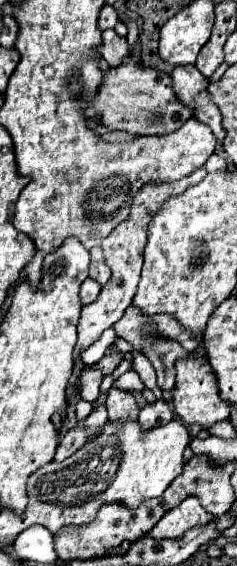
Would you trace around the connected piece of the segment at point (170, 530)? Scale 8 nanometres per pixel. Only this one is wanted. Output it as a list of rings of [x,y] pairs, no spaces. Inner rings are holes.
[[[191,496],[185,498],[175,510],[169,510],[163,520],[155,524],[155,528],[149,532],[149,536],[161,540],[161,538],[179,538],[185,530],[197,526],[197,524],[207,524],[213,520],[213,514],[207,512],[199,498]]]

